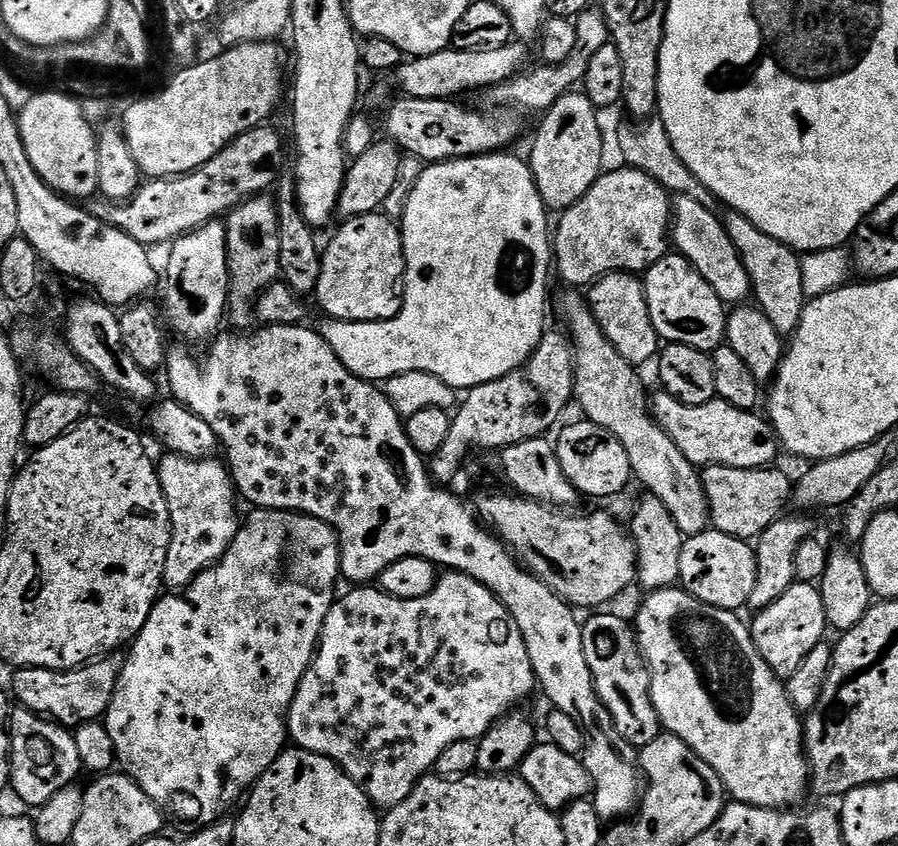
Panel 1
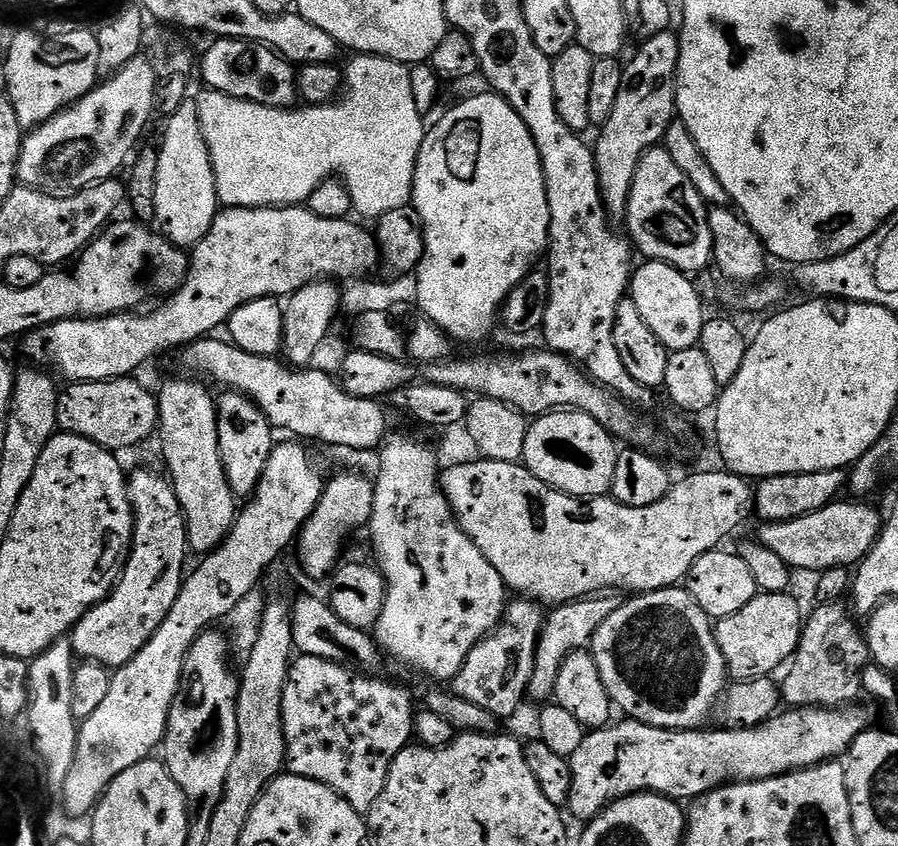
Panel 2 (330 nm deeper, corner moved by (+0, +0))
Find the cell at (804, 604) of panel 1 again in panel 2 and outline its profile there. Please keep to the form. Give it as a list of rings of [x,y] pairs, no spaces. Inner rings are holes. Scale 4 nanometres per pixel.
[[[760,592],[738,614],[730,614],[730,618],[722,618],[715,621],[714,631],[716,644],[724,655],[724,664],[728,668],[729,677],[733,681],[759,680],[773,675],[772,671],[783,669],[796,652],[800,641],[800,630],[802,627],[802,612],[796,605],[796,600],[788,592]]]

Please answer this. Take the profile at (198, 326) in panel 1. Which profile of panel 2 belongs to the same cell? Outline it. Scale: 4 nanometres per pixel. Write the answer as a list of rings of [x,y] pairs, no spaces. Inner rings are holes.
[[[188,379],[192,380],[172,380],[158,392],[158,440],[160,436],[160,448],[168,463],[166,472],[188,524],[189,549],[193,553],[207,554],[228,537],[238,515],[238,497],[230,490],[218,450],[216,400],[200,385],[203,383],[199,379]]]

